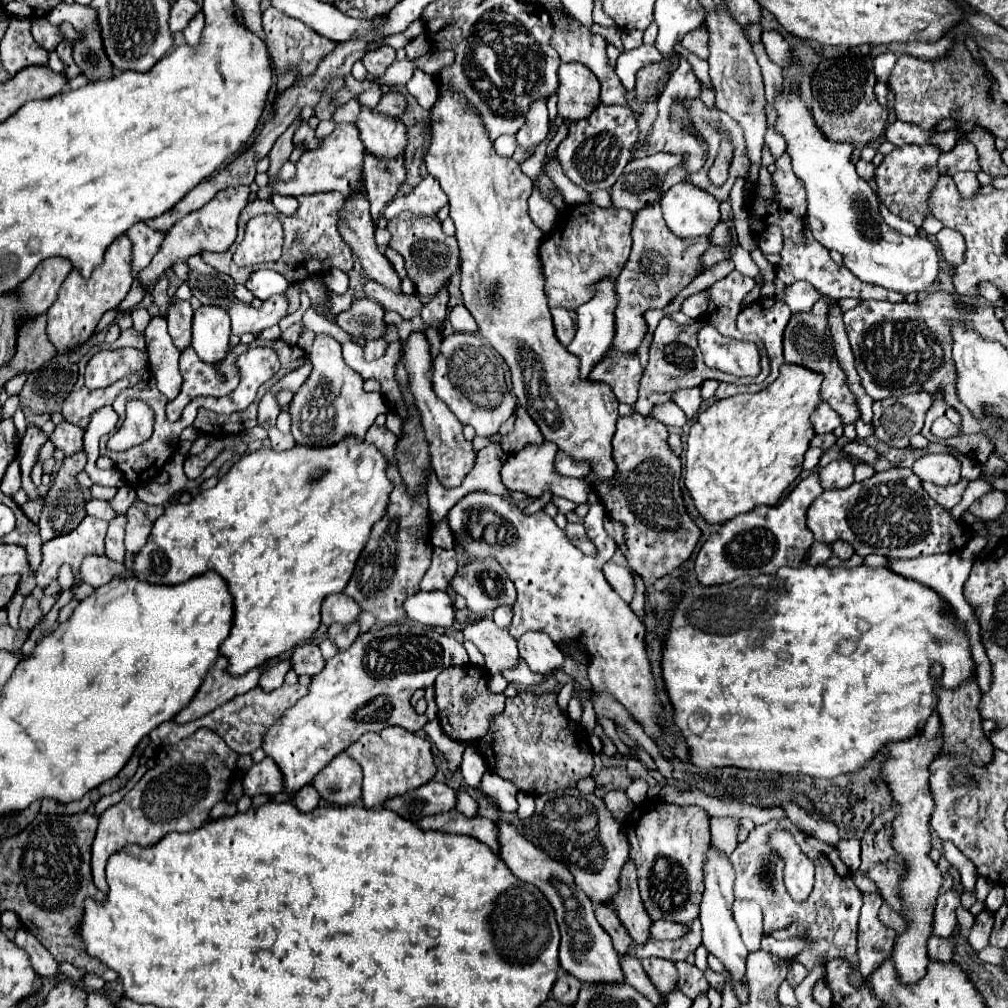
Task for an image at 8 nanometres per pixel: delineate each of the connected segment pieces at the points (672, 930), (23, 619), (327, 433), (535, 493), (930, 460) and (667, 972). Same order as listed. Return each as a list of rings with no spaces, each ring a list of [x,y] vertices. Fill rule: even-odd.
[[[655,921],[651,929],[651,939],[677,939],[685,935],[687,925],[677,925],[673,921]]]
[[[27,597],[25,599],[25,605],[23,605],[23,611],[21,611],[21,617],[19,617],[19,629],[21,631],[29,631],[35,627],[35,623],[43,617],[43,613],[39,611],[39,601]]]
[[[317,335],[315,343],[309,351],[309,359],[313,363],[313,371],[307,377],[307,381],[297,389],[291,405],[289,405],[289,415],[291,415],[291,433],[295,437],[297,443],[301,445],[333,445],[337,441],[341,441],[347,435],[355,435],[359,439],[365,437],[365,431],[375,423],[379,413],[387,413],[389,407],[385,405],[385,399],[381,397],[381,393],[367,393],[363,389],[363,377],[349,369],[349,365],[343,359],[341,353],[341,345],[329,337],[329,335]]]
[[[543,441],[543,445],[527,445],[521,453],[513,453],[511,457],[507,457],[507,461],[501,467],[501,479],[503,479],[505,487],[511,489],[511,491],[527,493],[531,499],[539,499],[539,497],[543,497],[545,491],[549,491],[551,495],[565,497],[573,503],[585,503],[587,493],[589,493],[589,485],[581,479],[557,475],[557,469],[553,465],[557,451],[559,449],[553,443]]]
[[[923,455],[913,463],[913,473],[921,481],[953,485],[961,479],[961,463],[953,455]]]
[[[647,957],[647,959],[641,959],[641,965],[659,993],[669,993],[675,987],[677,969],[673,961],[659,959],[659,957]]]

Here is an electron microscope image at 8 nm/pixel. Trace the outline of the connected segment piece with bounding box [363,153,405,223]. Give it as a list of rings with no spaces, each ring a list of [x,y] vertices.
[[[367,153],[363,173],[365,173],[365,183],[367,183],[367,197],[371,201],[371,217],[377,223],[383,207],[395,197],[399,185],[405,181],[403,159],[387,163]]]

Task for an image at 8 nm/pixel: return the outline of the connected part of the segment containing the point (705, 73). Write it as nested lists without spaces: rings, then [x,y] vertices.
[[[681,44],[677,45],[677,53],[687,59],[688,63],[693,67],[693,72],[697,75],[697,78],[702,81],[703,85],[714,91],[714,86],[709,76],[708,62],[697,57],[694,53],[685,49]]]

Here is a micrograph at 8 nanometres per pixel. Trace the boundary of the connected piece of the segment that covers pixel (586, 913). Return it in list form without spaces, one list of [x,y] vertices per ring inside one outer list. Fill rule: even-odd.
[[[497,821],[499,825],[499,845],[501,845],[501,859],[507,863],[507,867],[513,871],[515,877],[519,877],[525,883],[535,885],[551,903],[555,911],[555,919],[561,931],[561,947],[559,947],[559,959],[561,967],[567,973],[573,973],[579,977],[581,983],[609,983],[609,981],[623,981],[623,973],[619,967],[619,955],[613,949],[613,943],[609,941],[609,935],[605,929],[597,923],[593,913],[593,903],[589,897],[573,883],[573,875],[569,869],[545,855],[539,847],[535,847],[531,841],[521,837],[517,829],[511,823]]]

